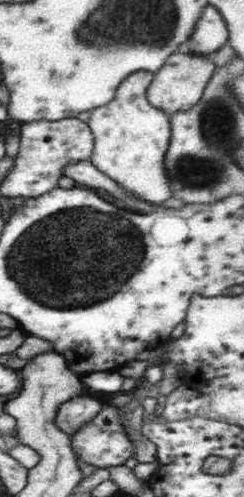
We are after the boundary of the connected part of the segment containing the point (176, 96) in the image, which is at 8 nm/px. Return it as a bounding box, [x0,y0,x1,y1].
[146,52,217,116]

